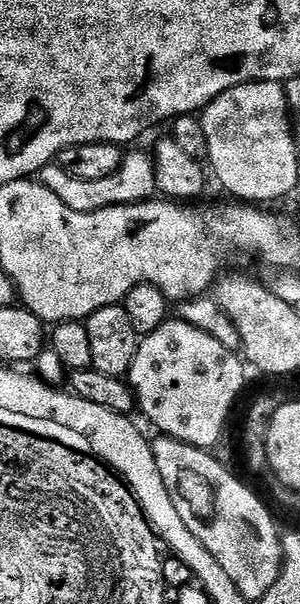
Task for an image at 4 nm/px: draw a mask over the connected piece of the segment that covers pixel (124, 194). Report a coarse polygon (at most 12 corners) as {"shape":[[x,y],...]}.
{"shape":[[126,153],[103,180],[79,180],[61,166],[39,181],[80,214],[154,197],[152,157]]}

